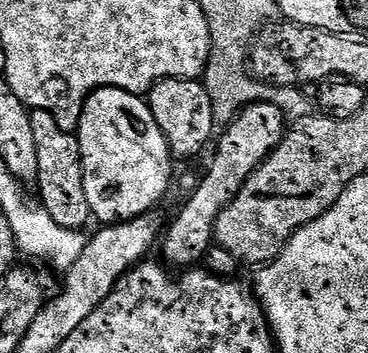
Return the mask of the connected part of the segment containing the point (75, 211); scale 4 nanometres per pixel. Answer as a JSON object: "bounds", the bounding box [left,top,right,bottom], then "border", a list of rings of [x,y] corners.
{"bounds":[31,110,92,231],"border":[[[41,110],[31,111],[31,124],[34,131],[34,144],[38,147],[38,176],[35,183],[40,186],[38,201],[46,212],[50,212],[50,220],[58,224],[63,230],[83,231],[84,225],[90,222],[92,213],[90,204],[86,204],[86,184],[84,183],[84,169],[82,168],[82,156],[80,155],[80,139],[76,134],[67,134],[58,128],[54,116]]]}

